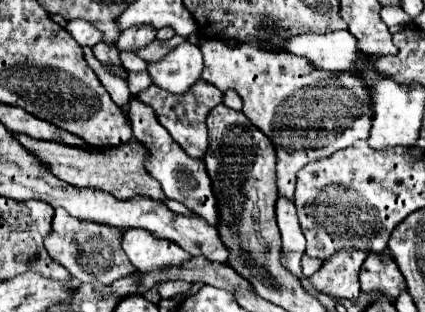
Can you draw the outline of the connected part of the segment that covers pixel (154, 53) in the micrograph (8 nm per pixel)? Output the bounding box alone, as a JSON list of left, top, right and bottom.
[136,36,186,62]

